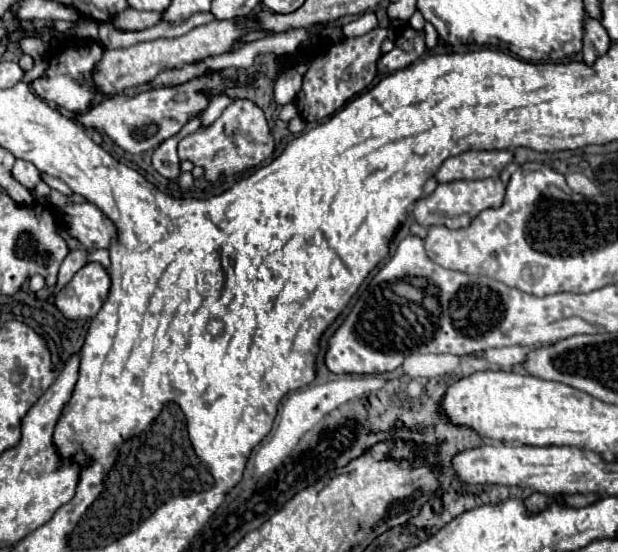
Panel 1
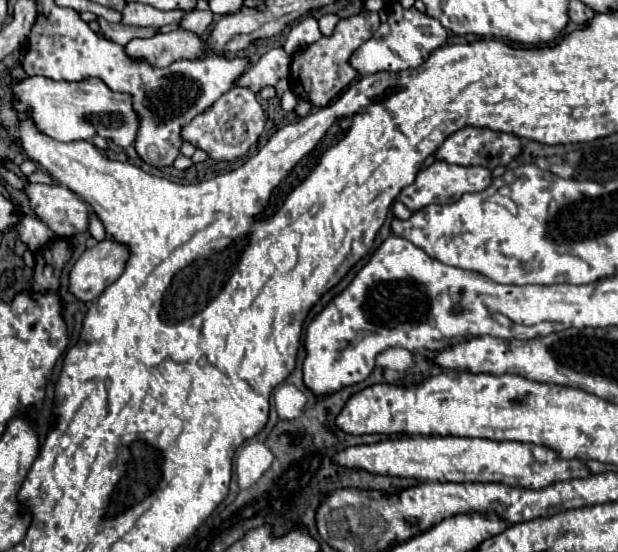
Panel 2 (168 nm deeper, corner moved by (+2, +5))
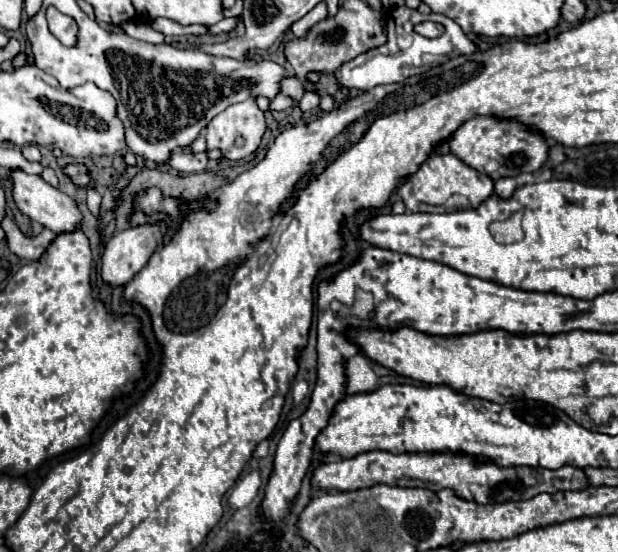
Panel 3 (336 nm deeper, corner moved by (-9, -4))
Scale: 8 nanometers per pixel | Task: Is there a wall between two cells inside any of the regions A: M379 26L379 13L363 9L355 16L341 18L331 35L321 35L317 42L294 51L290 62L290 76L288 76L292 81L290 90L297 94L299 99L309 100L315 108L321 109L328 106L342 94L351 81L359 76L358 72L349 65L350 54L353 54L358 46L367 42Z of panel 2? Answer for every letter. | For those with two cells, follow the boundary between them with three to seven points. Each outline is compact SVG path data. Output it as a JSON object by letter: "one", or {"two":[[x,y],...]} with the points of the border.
{"A":"one"}

